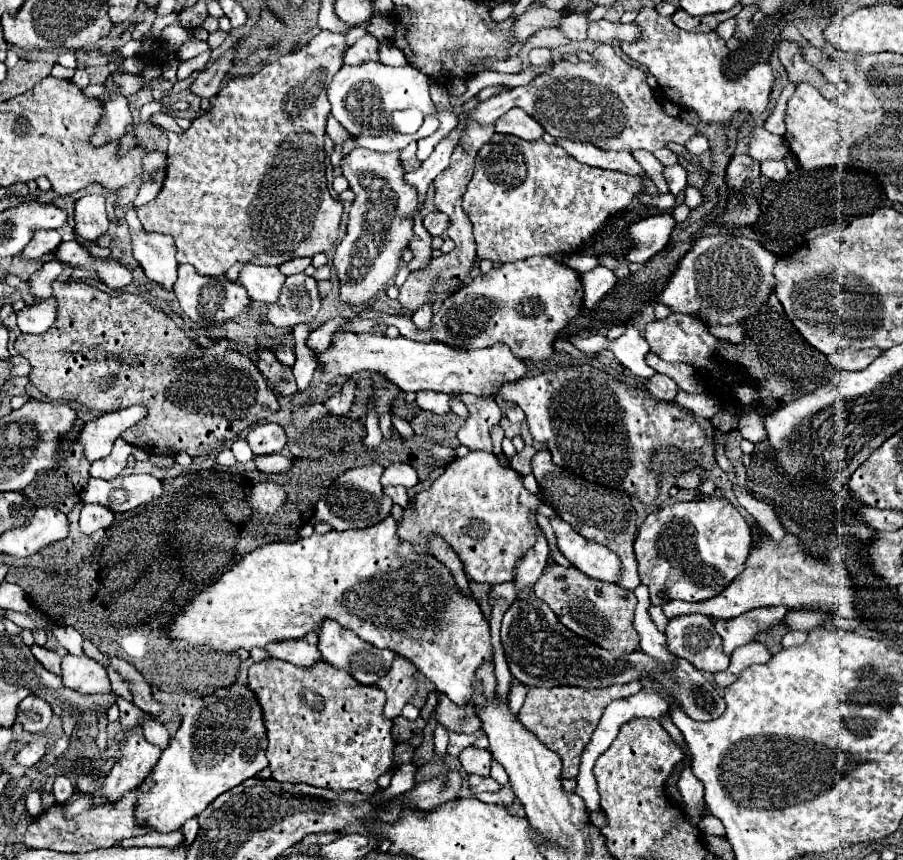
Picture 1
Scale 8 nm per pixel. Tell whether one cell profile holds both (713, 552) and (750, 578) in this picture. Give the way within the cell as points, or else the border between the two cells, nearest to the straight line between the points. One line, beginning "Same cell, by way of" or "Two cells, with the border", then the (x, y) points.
Two cells, with the border (722, 592), (724, 591), (724, 588), (727, 588), (736, 579), (736, 576), (739, 576), (744, 571), (746, 560), (748, 559), (751, 547), (753, 547)

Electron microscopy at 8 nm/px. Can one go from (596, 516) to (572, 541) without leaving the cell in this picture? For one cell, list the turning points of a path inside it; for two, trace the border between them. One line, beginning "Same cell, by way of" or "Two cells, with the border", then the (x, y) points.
Two cells, with the border (558, 516), (562, 520), (568, 521), (576, 529), (576, 532), (586, 540), (597, 542), (613, 550), (620, 559), (620, 571)

